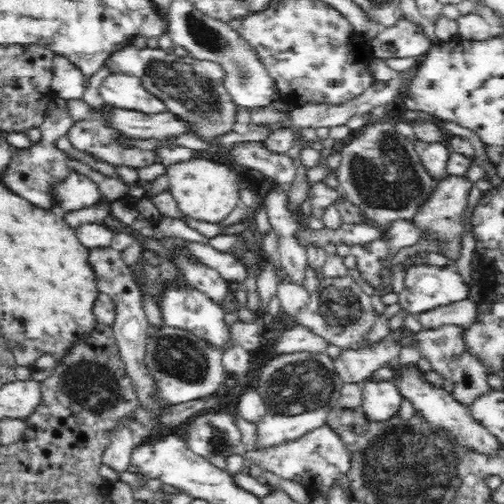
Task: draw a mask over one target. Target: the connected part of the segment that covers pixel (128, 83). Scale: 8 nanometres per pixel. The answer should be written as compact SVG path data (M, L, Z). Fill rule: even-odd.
M111 74L99 86L103 100L115 108L137 110L144 114L167 111L167 104L150 92L138 77Z

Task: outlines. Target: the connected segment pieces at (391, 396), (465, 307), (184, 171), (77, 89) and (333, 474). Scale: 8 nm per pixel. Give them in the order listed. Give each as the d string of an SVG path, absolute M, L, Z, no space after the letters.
M373 376L360 382L361 401L370 420L386 420L398 412L402 395L394 380L373 380Z
M462 299L437 308L420 312L417 316L418 323L424 329L436 329L446 324L474 323L479 316L475 302Z
M189 157L188 160L182 160L178 164L172 164L167 167L167 176L169 180L168 190L171 192L176 202L179 202L180 208L184 213L198 217L208 222L216 223L226 217L240 203L240 187L242 185L240 174L236 174L232 165L222 163L216 160L200 157Z
M55 54L53 65L52 88L55 96L66 100L82 99L88 81L84 80L80 69L64 54Z
M327 422L309 429L308 432L304 432L302 436L298 436L294 440L270 448L255 449L243 455L253 463L262 466L264 470L274 472L281 479L286 478L299 482L309 495L313 495L316 489L326 492L327 495L336 480L348 488L345 473L350 465L350 455L348 455L346 445L338 431Z

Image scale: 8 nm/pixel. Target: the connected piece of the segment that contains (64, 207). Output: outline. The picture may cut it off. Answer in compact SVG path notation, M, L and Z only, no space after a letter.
M73 170L70 176L55 188L55 197L59 202L58 212L61 214L106 201L96 180Z

